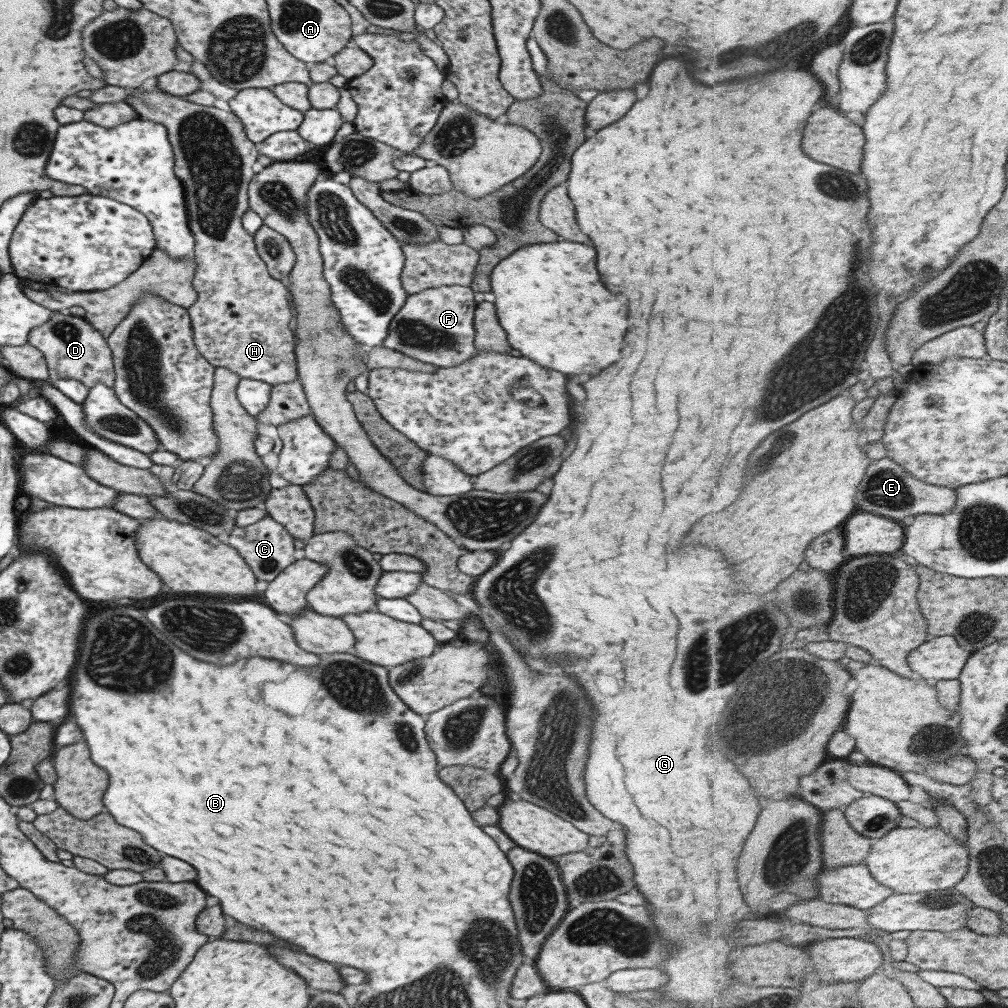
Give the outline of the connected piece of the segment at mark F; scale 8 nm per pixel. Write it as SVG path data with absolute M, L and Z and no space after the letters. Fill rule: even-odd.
M439 286L422 290L418 294L411 294L406 299L404 306L396 313L389 326L386 340L380 346L402 352L416 360L433 364L438 367L451 367L461 365L462 362L472 358L479 351L474 345L475 328L473 316L477 303L474 301L474 290L469 286Z

